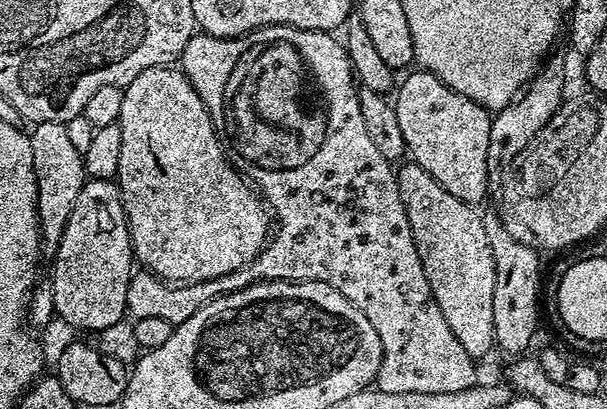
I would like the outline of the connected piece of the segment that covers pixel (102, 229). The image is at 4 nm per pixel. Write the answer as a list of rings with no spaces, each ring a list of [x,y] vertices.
[[[89,179],[75,197],[75,209],[59,241],[53,259],[53,276],[48,280],[53,294],[53,309],[58,320],[62,319],[77,331],[92,333],[103,330],[126,318],[127,285],[135,273],[133,242],[129,236],[127,217],[121,200],[121,190],[112,179]]]

